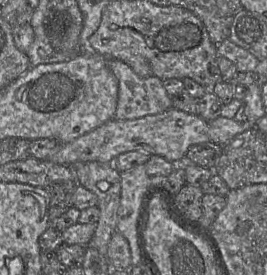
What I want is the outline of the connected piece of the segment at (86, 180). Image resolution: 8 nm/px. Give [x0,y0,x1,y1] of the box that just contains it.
[67,161,121,256]

